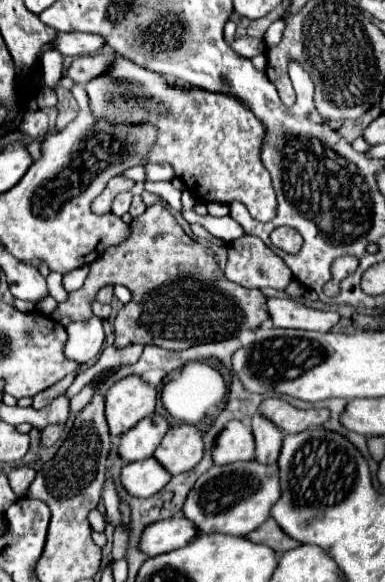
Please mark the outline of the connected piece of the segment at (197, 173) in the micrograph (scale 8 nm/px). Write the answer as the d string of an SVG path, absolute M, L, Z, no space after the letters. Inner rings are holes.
M114 59L110 69L86 85L90 99L90 111L96 121L112 125L140 125L150 123L158 135L148 151L148 163L168 163L174 169L174 177L180 179L190 195L200 203L232 203L240 201L248 207L250 215L258 221L272 221L278 213L278 201L272 187L268 169L262 165L262 145L266 137L264 123L252 113L252 109L230 93L212 93L202 87L180 87L172 85L164 75L156 75L134 65L128 59Z

